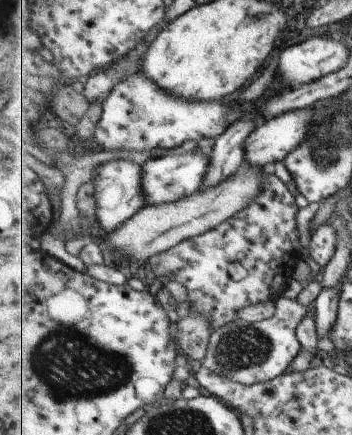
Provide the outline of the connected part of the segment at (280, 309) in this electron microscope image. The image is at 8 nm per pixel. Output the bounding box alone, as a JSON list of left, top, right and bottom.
[202,296,309,386]

